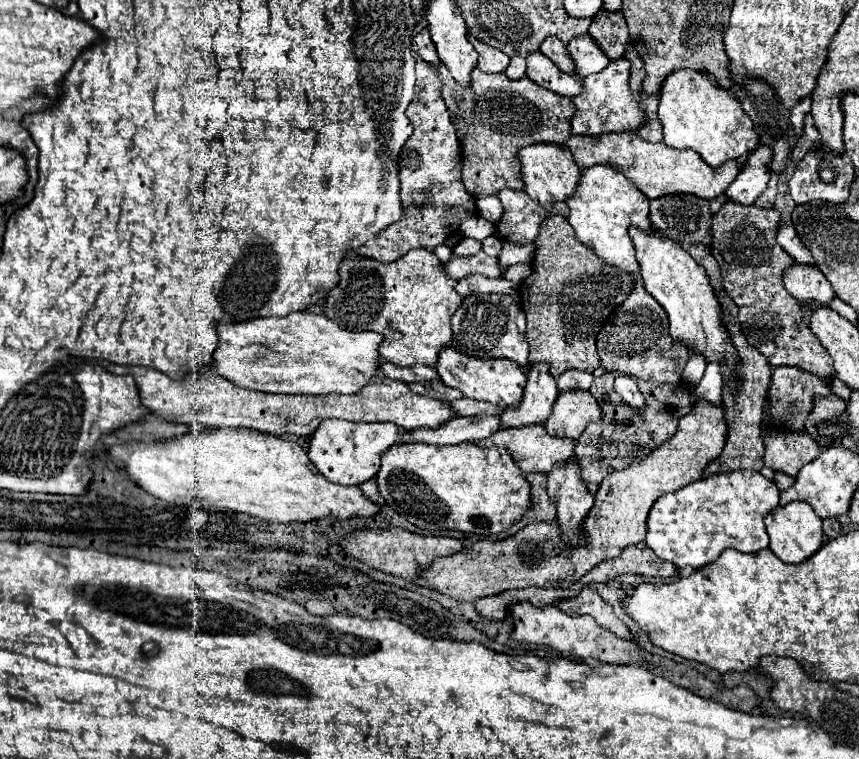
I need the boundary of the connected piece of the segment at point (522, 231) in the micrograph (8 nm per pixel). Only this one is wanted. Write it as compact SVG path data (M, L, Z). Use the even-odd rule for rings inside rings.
M502 189L498 193L504 205L502 221L498 221L498 233L502 239L526 245L536 239L538 227L546 215L564 215L568 217L568 205L566 203L554 203L554 205L536 205L526 191L514 191L514 189Z

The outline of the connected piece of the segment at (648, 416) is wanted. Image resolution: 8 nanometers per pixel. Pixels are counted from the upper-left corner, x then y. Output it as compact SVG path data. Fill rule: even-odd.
M606 371L602 377L594 379L590 393L598 401L602 419L596 423L590 423L584 429L584 433L578 439L578 445L574 449L574 455L582 465L582 479L586 483L600 483L608 473L622 471L632 461L648 457L656 449L656 445L660 447L676 433L678 419L684 417L686 413L690 413L694 407L692 389L688 383L654 385L654 383L638 379L640 391L646 397L646 407L642 411L632 411L628 407L622 407L620 397L612 387L612 381L614 381L612 371Z

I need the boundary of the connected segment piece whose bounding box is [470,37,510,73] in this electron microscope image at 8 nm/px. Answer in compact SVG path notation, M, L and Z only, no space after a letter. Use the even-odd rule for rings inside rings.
M470 37L470 43L472 43L474 49L478 51L480 71L484 71L484 73L502 73L502 71L508 67L510 59L508 59L504 53L492 49L490 45L484 45L484 43L478 41L476 37Z

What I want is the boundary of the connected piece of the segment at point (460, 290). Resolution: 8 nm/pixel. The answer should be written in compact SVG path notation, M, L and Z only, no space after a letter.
M470 275L458 281L454 287L460 297L468 297L472 293L504 293L504 295L516 295L516 285L504 277L488 279L480 275Z

